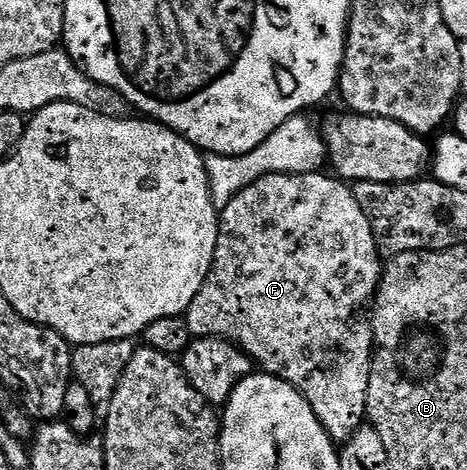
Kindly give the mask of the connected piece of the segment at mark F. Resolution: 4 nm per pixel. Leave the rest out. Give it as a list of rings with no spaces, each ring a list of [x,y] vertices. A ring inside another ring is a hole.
[[[316,171],[305,172],[299,176],[284,174],[265,176],[240,190],[240,194],[236,194],[236,198],[232,198],[232,202],[228,202],[228,206],[221,209],[218,218],[216,254],[212,258],[208,278],[204,278],[200,294],[192,298],[184,319],[191,337],[218,336],[222,340],[231,340],[250,355],[250,359],[263,373],[278,376],[292,385],[312,406],[312,414],[316,414],[320,426],[324,426],[331,440],[345,442],[348,438],[352,438],[352,434],[356,434],[358,428],[367,423],[368,378],[370,362],[374,358],[374,325],[370,311],[378,294],[378,281],[382,279],[384,264],[378,254],[372,226],[368,226],[368,218],[364,218],[364,210],[360,210],[360,202],[356,202],[353,187],[333,175],[322,175],[321,171]]]

